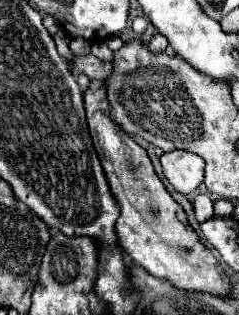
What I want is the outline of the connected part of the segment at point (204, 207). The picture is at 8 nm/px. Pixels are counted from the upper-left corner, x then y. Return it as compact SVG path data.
M197 195L193 199L193 211L195 211L199 223L213 217L213 201L211 201L211 197L209 195Z

